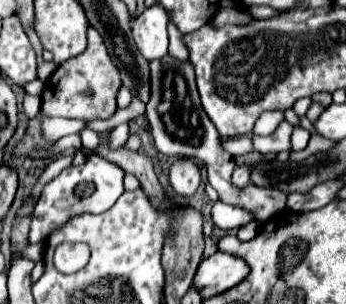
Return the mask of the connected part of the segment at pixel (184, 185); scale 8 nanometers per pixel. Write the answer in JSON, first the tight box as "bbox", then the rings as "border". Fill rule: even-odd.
{"bbox":[170,158,200,196],"border":[[[182,158],[170,166],[170,184],[176,196],[194,196],[200,184],[200,170],[190,160]]]}

